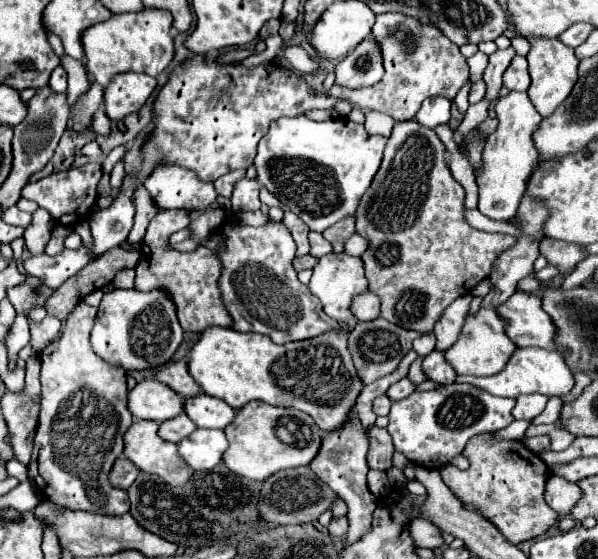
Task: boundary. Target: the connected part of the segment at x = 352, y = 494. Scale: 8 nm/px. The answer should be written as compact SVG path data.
M351 413L351 419L347 421L347 425L341 427L339 443L335 437L329 439L329 435L327 435L322 441L317 457L311 463L311 469L319 475L319 479L327 481L329 487L333 487L349 507L349 511L347 511L349 529L347 529L347 537L345 537L347 543L359 541L361 535L365 535L371 529L371 517L373 517L373 511L377 509L377 499L367 491L367 483L365 483L365 475L369 471L367 449L369 449L369 441L363 435L363 427L357 419L357 413Z

